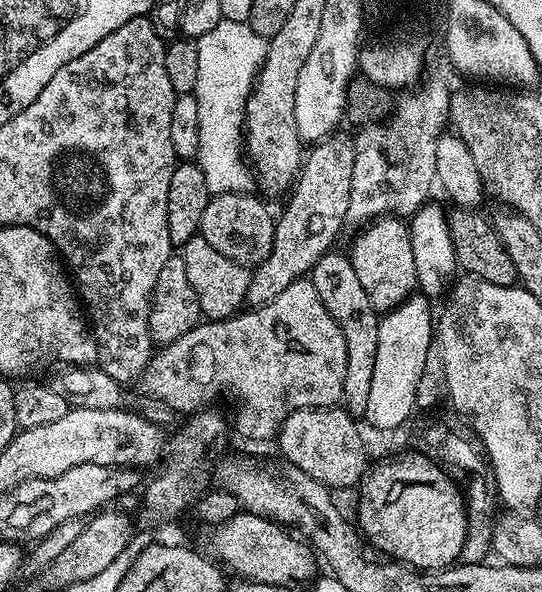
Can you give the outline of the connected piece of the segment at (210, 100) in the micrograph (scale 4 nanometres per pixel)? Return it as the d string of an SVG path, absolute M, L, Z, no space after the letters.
M225 20L216 24L216 28L212 28L212 32L204 32L204 36L200 36L196 41L198 44L196 60L200 67L196 72L196 88L193 92L196 96L196 105L200 108L200 140L196 161L204 172L204 181L208 184L211 195L240 194L249 191L252 186L252 170L244 161L242 147L246 101L266 59L268 42L267 39L258 36L248 22Z

